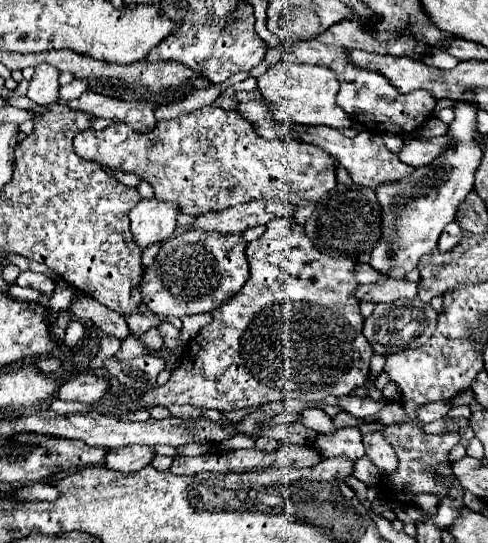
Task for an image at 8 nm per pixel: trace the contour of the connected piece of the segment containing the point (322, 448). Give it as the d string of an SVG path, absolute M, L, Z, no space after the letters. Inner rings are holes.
M340 428L334 434L318 434L314 446L322 458L346 456L348 460L360 460L364 456L362 434L358 428Z

